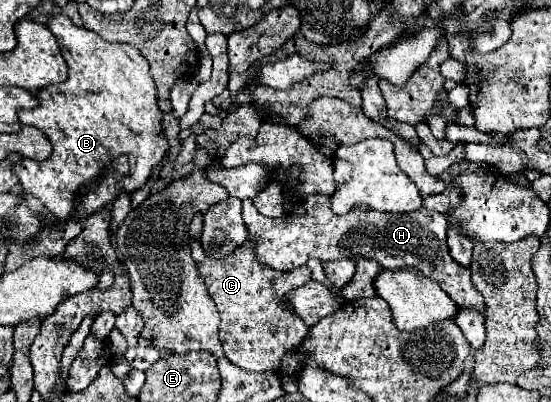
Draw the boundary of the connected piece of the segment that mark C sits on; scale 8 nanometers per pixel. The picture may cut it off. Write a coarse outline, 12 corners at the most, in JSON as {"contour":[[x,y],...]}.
{"contour":[[253,240],[197,268],[225,358],[279,372],[307,326],[285,294],[311,280],[253,260]]}

